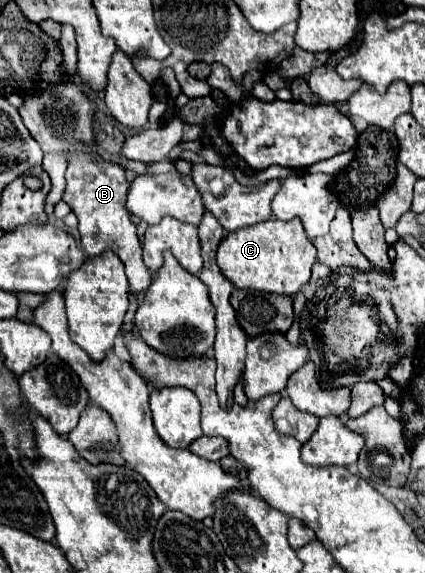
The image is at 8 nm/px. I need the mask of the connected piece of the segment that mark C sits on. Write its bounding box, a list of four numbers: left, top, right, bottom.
[217,219,317,295]

